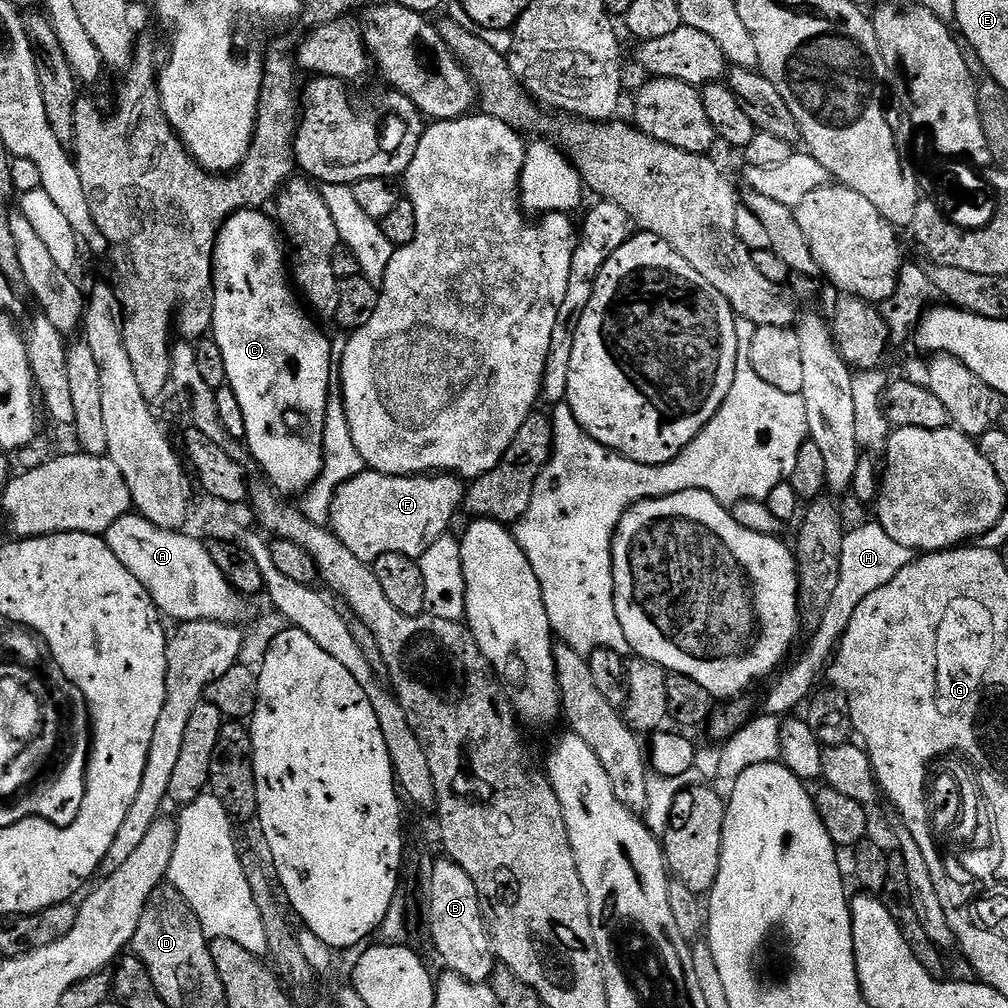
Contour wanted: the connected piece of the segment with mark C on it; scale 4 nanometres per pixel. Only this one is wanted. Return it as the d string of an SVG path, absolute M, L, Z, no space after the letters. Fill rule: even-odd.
M249 210L247 212L235 212L230 219L220 228L216 239L216 252L212 256L212 278L214 292L214 314L210 331L211 339L216 341L218 350L222 350L222 362L226 362L226 384L234 390L234 398L238 398L238 406L242 408L242 418L246 420L247 455L256 459L258 467L264 471L263 479L285 497L299 497L308 491L308 487L315 482L324 465L324 423L326 422L326 410L328 409L328 392L330 378L334 374L334 353L332 340L318 328L317 321L301 305L296 305L292 297L293 285L290 283L290 268L286 263L286 248L282 243L282 233L273 217L267 216L264 210Z

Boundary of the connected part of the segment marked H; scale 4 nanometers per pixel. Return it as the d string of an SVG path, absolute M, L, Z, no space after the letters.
M879 522L864 524L861 528L845 531L838 570L838 586L830 598L830 606L826 606L826 614L822 622L814 630L812 642L800 656L800 661L773 686L768 697L758 704L759 711L765 716L787 717L796 707L803 705L817 691L816 683L822 680L826 669L839 649L840 639L846 634L846 626L850 626L850 618L854 618L854 610L862 606L862 598L866 594L874 594L886 582L894 582L894 578L906 565L914 559L913 549L902 546L902 542L894 542L886 530L882 530Z

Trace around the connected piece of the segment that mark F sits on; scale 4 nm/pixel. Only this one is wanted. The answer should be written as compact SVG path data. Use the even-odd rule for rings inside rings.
M366 470L334 494L328 524L346 550L365 562L391 552L419 558L451 529L448 527L456 511L461 511L465 491L465 485L451 474L387 476Z

